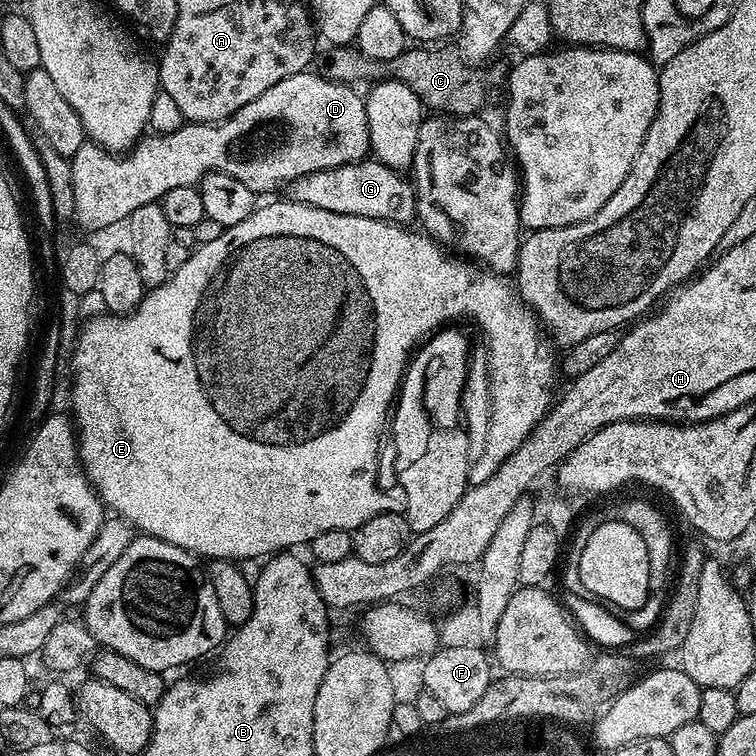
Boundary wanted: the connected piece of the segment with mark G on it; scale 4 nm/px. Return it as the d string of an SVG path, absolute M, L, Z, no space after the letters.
M365 158L355 164L343 164L330 170L306 174L287 185L286 196L294 204L309 204L318 210L330 210L334 214L390 220L401 226L417 219L413 181L403 171L396 171L375 158Z

